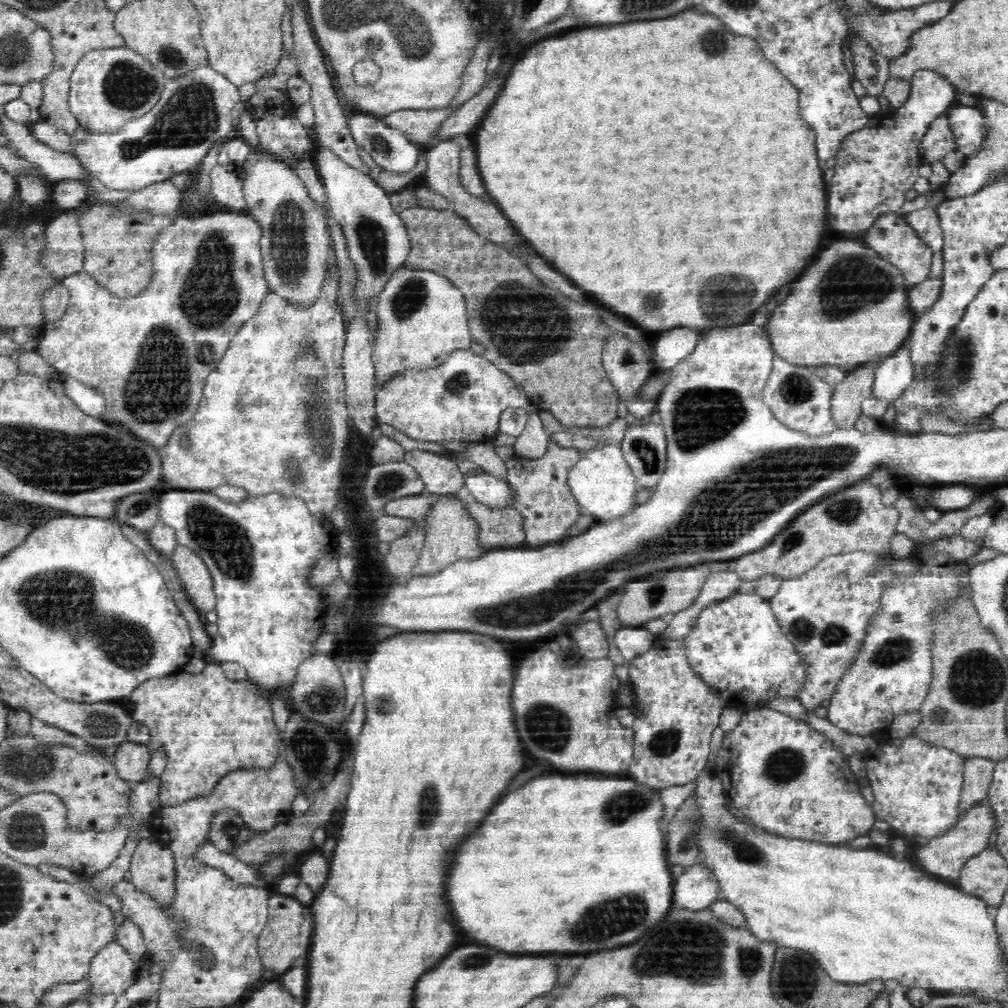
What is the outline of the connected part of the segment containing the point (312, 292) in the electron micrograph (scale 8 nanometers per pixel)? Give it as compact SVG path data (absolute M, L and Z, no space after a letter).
M260 154L260 158L254 166L250 166L250 170L242 170L241 190L244 191L244 200L247 204L246 212L250 212L250 217L258 221L262 231L259 245L263 258L263 275L270 292L286 298L296 306L312 306L324 287L328 264L334 259L331 236L326 230L326 219L319 204L311 199L305 184L290 165L268 154Z

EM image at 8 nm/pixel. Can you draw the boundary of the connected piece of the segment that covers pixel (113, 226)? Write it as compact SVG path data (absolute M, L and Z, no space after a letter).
M114 203L94 204L77 216L84 243L83 270L94 278L98 284L105 285L111 294L118 298L130 298L142 294L151 279L150 249L155 234L168 226L175 214L150 214L149 212L132 212L124 214L115 210Z

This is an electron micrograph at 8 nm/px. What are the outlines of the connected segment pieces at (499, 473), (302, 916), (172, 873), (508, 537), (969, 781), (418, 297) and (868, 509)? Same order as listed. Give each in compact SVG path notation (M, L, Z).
M491 441L476 442L466 447L464 452L452 453L452 456L459 456L478 464L484 471L493 474L498 478L507 478L505 462L496 454L495 445Z
M272 895L267 909L268 920L258 938L258 954L265 969L286 973L296 958L309 951L315 920L309 906L289 895Z
M152 838L140 839L129 870L136 890L149 894L158 904L172 904L176 896L176 867L170 848Z
M470 499L466 511L479 524L479 545L484 550L516 548L524 544L523 517L516 508L492 510Z
M982 758L965 759L963 788L960 796L960 818L976 803L986 800L996 763Z
M398 269L375 303L377 326L372 355L375 390L408 369L434 369L452 351L469 349L472 344L464 295L434 271Z
M870 479L840 490L824 499L802 514L783 533L780 533L770 545L766 545L754 554L738 558L734 572L742 580L756 580L764 574L780 576L788 580L802 576L824 558L855 551L867 551L883 554L891 551L890 540L897 534L899 522L898 510L882 503L880 487Z

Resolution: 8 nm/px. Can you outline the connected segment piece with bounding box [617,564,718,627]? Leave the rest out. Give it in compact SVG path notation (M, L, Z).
M718 564L698 565L683 569L668 569L666 572L656 572L650 576L640 577L625 585L626 590L622 594L617 608L619 621L626 626L643 626L653 618L660 618L664 614L679 613L699 597L707 576L718 567Z

